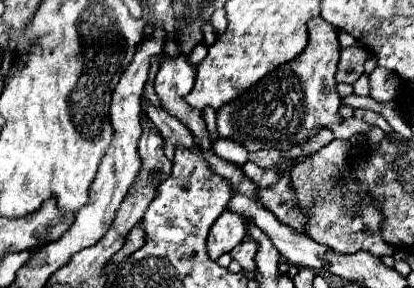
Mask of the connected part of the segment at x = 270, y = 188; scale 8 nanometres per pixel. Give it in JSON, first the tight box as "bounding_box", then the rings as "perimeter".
{"bounding_box":[242,161,308,233],"perimeter":[[[248,161],[246,167],[242,167],[242,169],[258,185],[264,207],[270,213],[274,213],[276,219],[280,219],[282,223],[304,233],[308,215],[302,213],[296,191],[290,181],[290,171],[294,165],[296,165],[296,161],[286,161],[284,169],[280,169],[278,165],[274,165],[270,169],[262,169],[256,163]]]}

